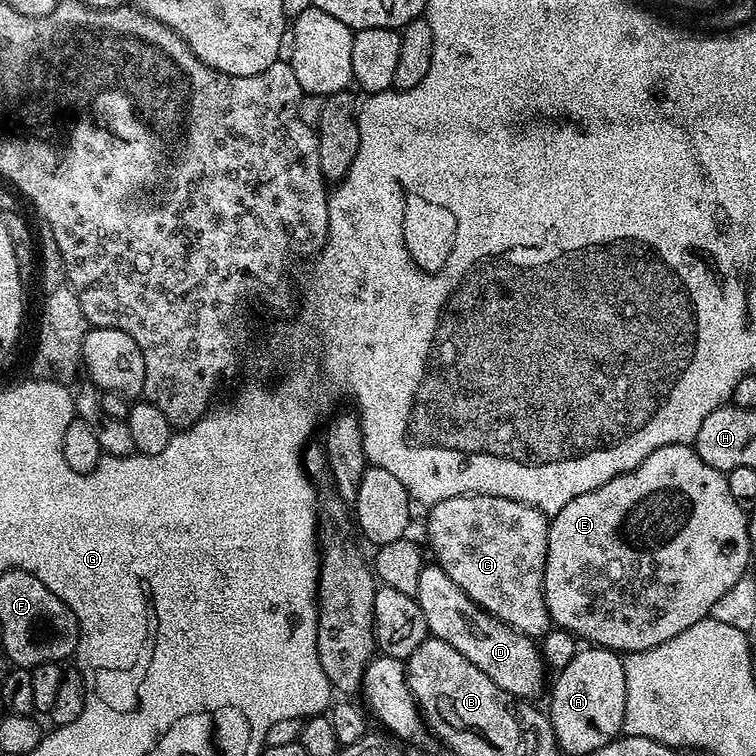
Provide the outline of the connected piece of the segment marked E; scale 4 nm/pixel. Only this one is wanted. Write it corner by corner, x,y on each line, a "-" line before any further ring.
692,444
662,446
654,450
654,454
647,456
634,470
598,486
598,490
590,490
574,498
574,502
566,502
566,506
562,506
562,510
558,510
558,514
551,517
548,525
544,601
553,625
557,629
571,632
573,636
589,645
611,648
612,651
621,654
650,650
654,646
662,646
662,642
670,642
674,634
682,634
682,630
687,630
699,620
708,618
714,602
749,571
748,559
752,556
754,542
748,536
750,516
744,512
747,512
745,505
739,504
734,494
730,494
727,475
714,470
714,466
706,466
706,462
702,462

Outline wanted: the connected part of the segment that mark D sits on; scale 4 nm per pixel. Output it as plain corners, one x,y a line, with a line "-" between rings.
438,564
424,566
415,598
426,617
429,635
448,642
504,692
523,700
535,699
541,692
546,665
539,645
478,607

